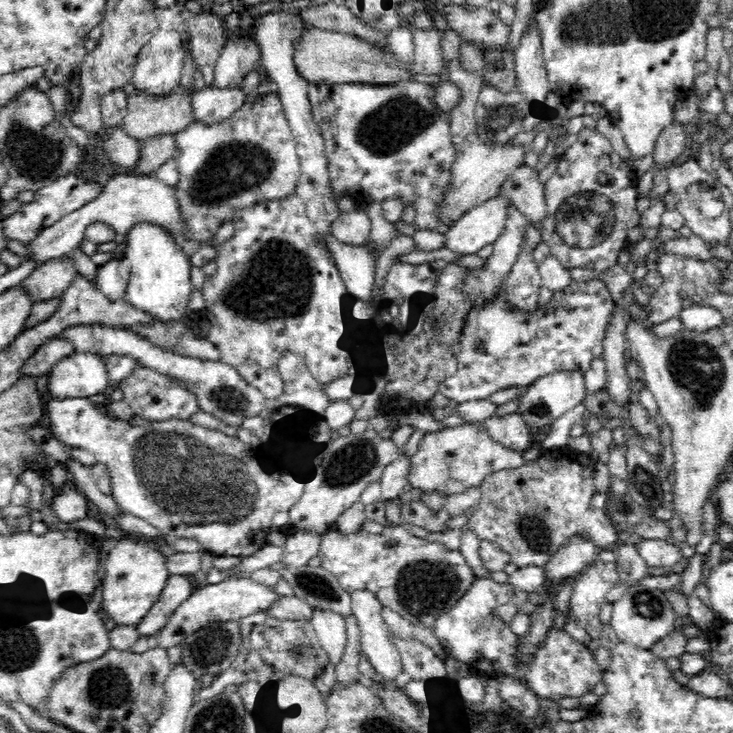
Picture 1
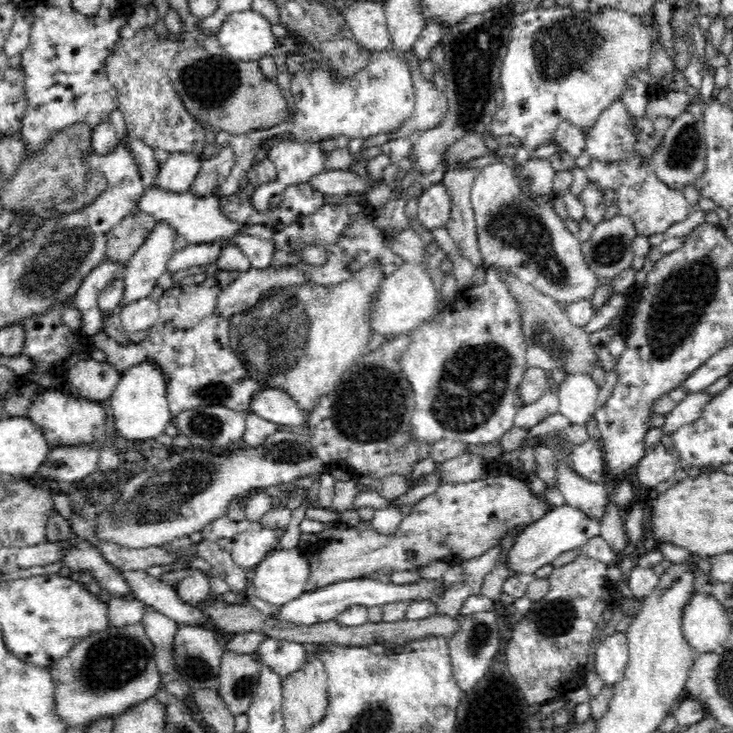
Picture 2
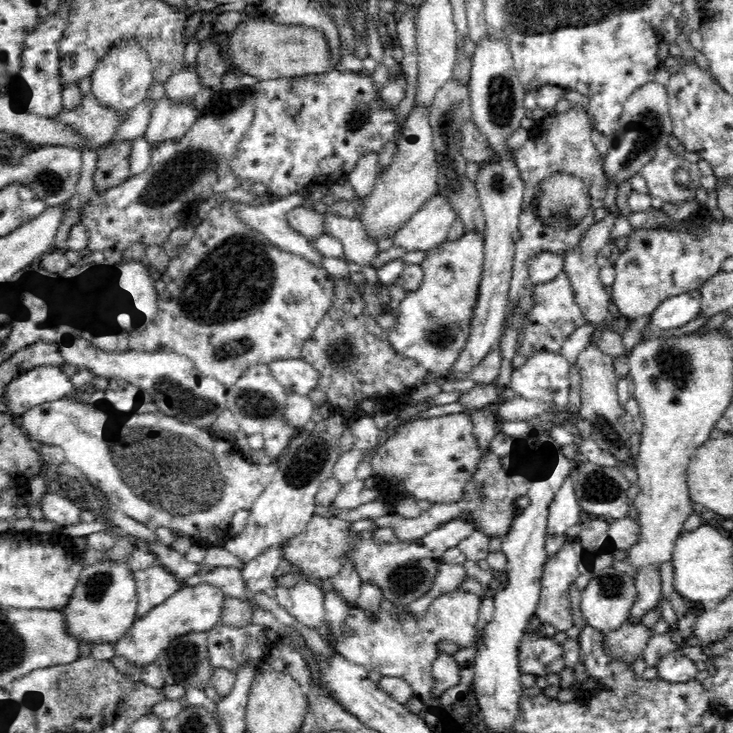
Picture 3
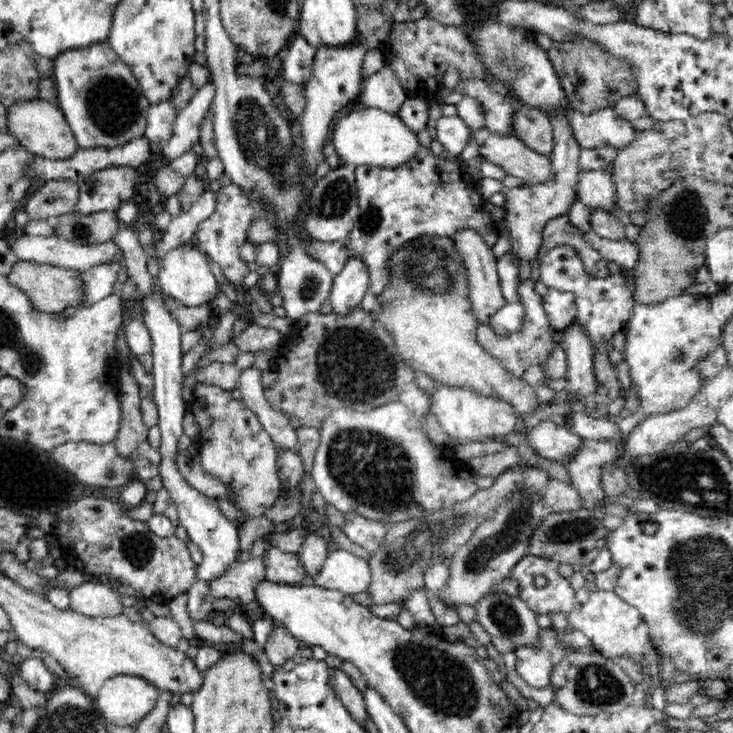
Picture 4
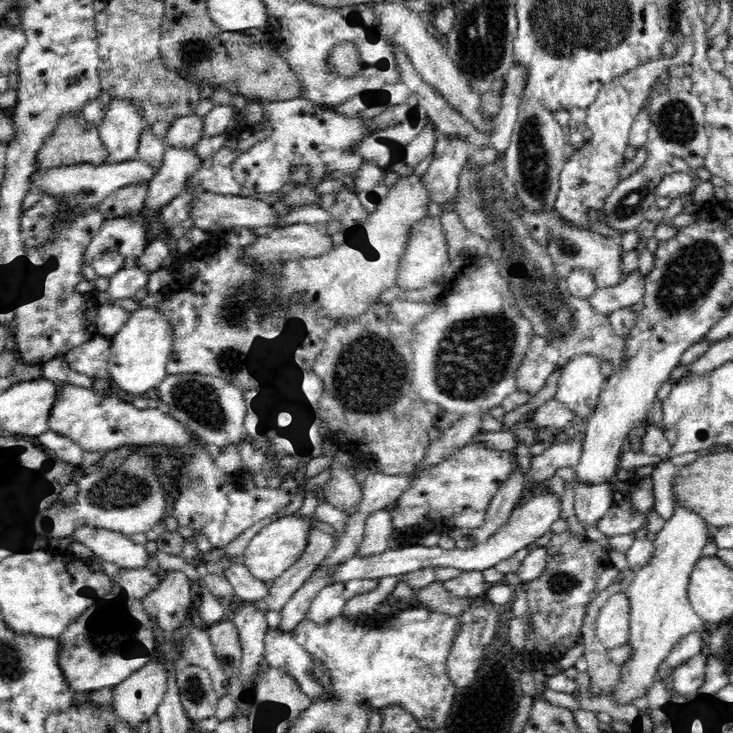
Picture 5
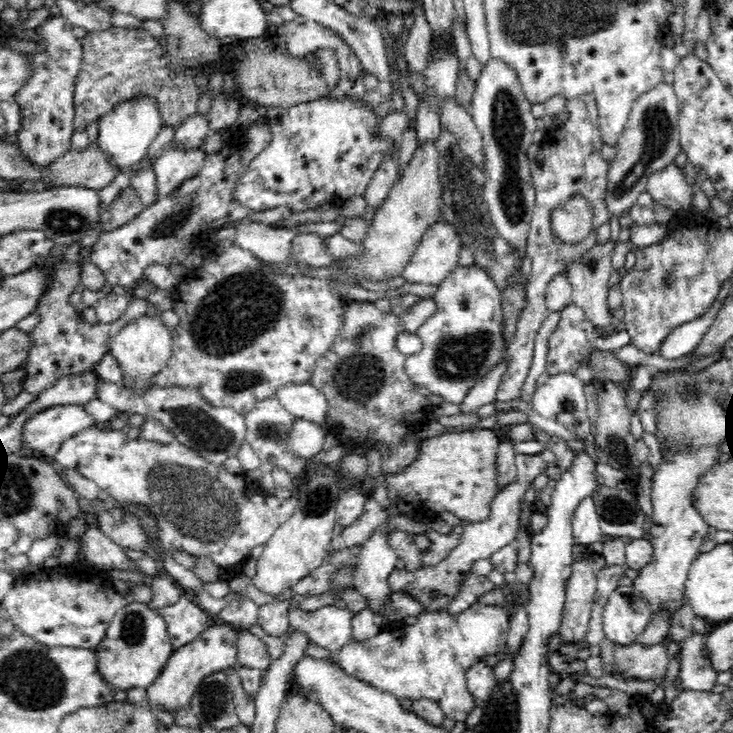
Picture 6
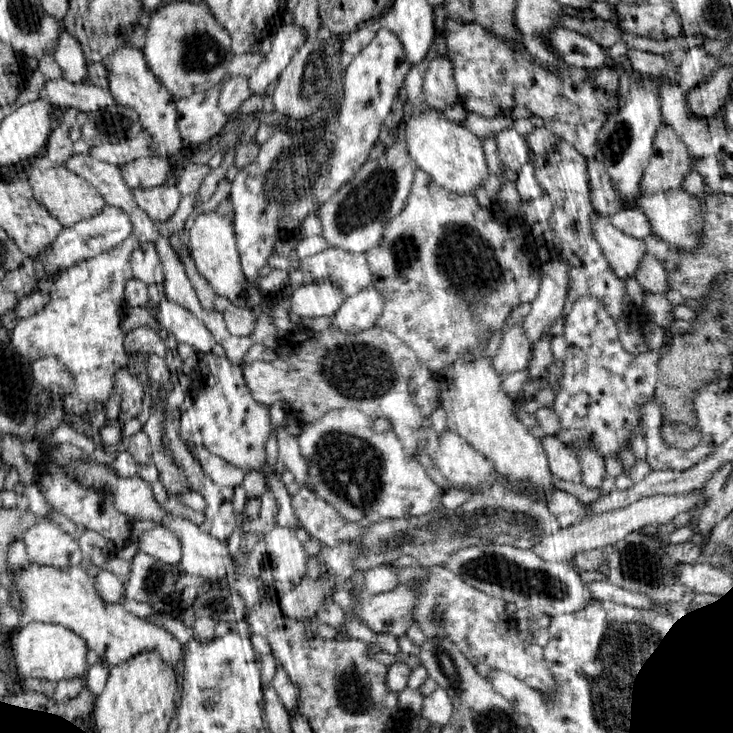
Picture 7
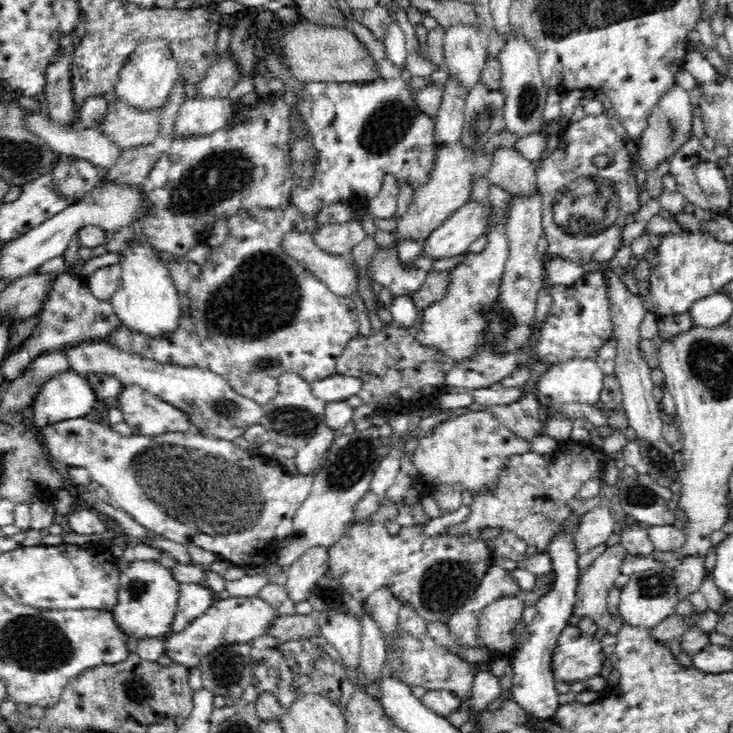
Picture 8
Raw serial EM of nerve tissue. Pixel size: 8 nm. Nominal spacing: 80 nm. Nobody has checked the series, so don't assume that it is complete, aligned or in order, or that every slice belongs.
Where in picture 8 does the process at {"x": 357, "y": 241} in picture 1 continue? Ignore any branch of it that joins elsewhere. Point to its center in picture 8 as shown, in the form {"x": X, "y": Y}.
{"x": 337, "y": 240}

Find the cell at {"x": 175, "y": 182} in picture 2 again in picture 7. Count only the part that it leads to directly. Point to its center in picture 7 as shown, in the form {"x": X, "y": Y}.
{"x": 653, "y": 278}

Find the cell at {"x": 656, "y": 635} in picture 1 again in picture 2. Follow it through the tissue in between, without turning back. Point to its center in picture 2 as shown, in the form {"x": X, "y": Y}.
{"x": 612, "y": 659}

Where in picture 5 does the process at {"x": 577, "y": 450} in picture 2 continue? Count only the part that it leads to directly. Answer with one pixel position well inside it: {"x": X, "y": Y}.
{"x": 558, "y": 455}

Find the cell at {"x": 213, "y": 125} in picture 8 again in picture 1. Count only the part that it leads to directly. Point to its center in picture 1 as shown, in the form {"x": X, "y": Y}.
{"x": 210, "y": 105}

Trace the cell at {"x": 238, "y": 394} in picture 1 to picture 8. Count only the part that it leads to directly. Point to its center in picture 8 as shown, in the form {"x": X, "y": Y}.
{"x": 218, "y": 412}

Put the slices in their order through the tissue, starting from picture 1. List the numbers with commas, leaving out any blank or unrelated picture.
1, 8, 3, 6, 7, 5, 4, 2

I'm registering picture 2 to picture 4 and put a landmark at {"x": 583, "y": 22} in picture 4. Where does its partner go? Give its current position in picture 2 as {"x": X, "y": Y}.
{"x": 19, "y": 185}

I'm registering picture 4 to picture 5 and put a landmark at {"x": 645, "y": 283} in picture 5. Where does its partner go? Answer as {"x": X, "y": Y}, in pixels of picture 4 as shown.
{"x": 432, "y": 637}

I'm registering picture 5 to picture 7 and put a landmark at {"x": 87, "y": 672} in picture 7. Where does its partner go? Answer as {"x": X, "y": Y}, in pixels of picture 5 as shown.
{"x": 726, "y": 547}

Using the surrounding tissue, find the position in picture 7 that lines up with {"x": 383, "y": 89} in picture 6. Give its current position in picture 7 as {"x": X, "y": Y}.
{"x": 633, "y": 485}

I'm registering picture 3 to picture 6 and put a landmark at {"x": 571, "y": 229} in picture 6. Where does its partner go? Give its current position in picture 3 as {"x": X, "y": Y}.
{"x": 561, "y": 211}

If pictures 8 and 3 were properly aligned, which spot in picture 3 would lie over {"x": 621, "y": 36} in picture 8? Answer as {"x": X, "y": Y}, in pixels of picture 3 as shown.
{"x": 597, "y": 34}

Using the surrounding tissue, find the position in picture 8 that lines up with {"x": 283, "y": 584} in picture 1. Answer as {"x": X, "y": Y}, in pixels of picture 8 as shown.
{"x": 297, "y": 597}

